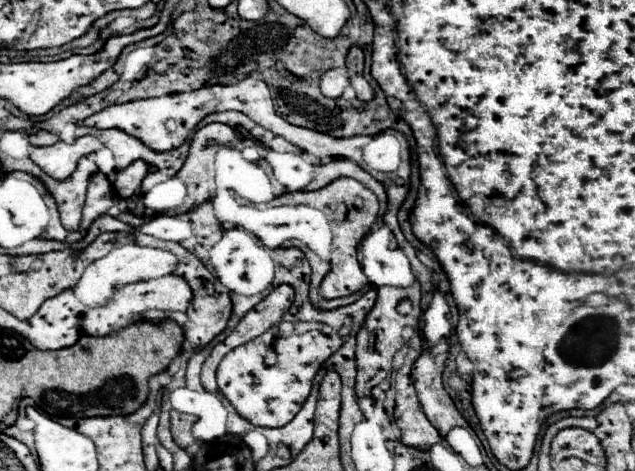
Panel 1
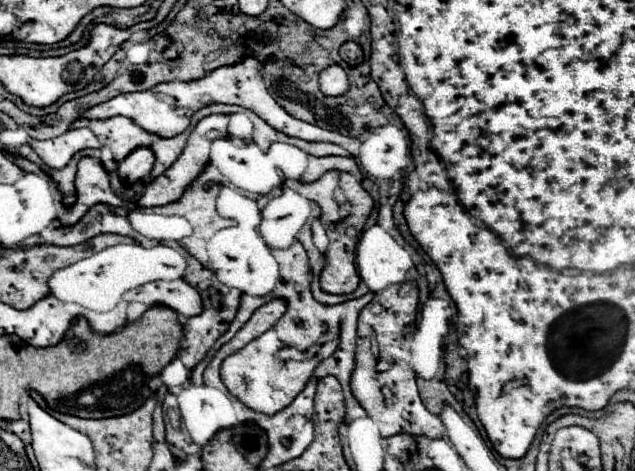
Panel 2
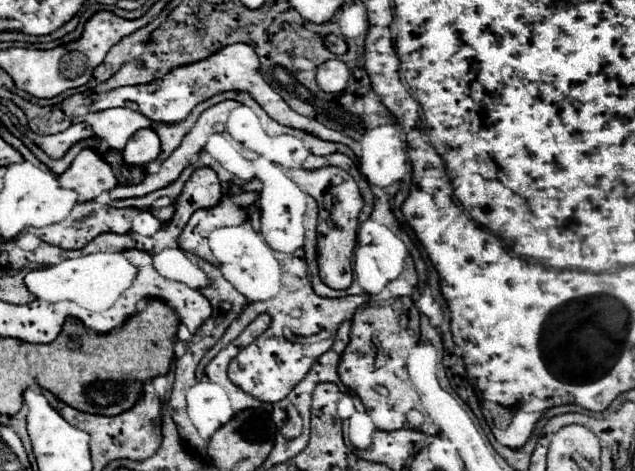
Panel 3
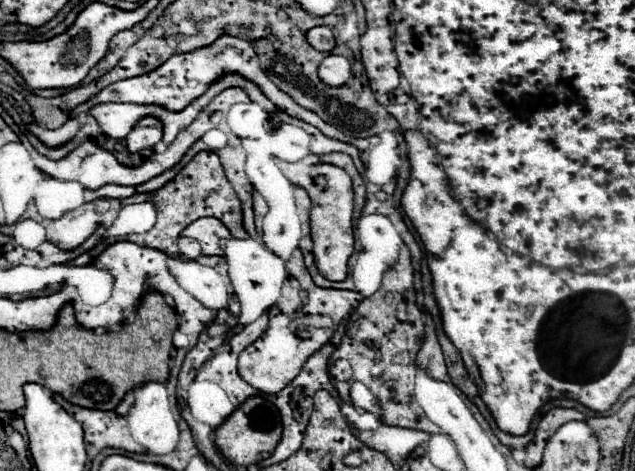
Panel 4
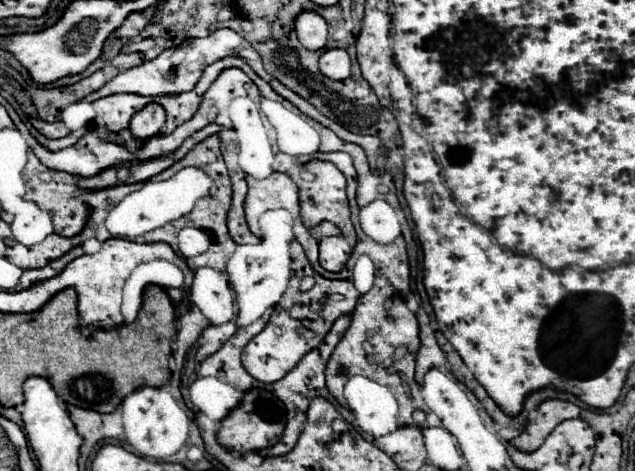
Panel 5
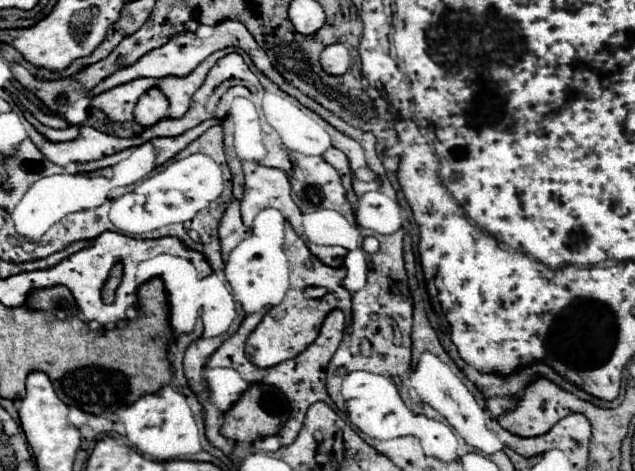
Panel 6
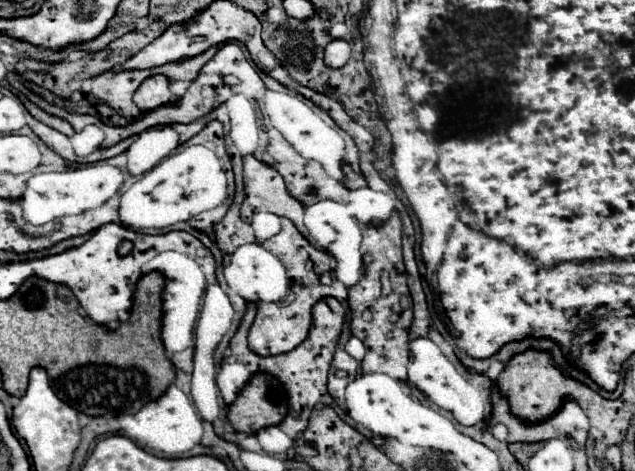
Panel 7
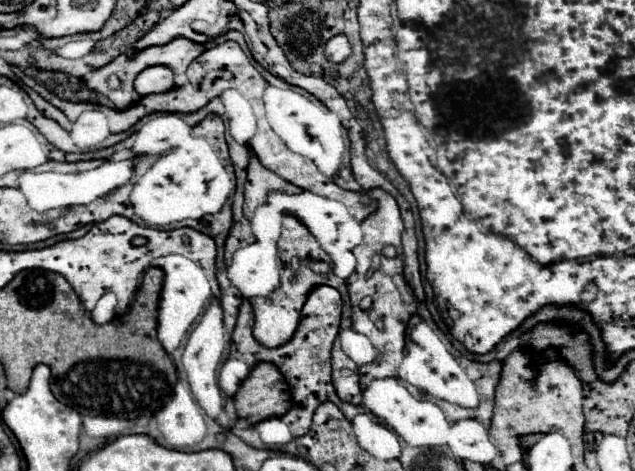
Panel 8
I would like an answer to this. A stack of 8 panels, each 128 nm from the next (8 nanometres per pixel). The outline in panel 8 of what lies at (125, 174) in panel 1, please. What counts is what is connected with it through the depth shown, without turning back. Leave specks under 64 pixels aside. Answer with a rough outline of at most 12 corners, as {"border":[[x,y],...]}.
{"border":[[166,66],[144,68],[134,88],[140,96],[174,88]]}

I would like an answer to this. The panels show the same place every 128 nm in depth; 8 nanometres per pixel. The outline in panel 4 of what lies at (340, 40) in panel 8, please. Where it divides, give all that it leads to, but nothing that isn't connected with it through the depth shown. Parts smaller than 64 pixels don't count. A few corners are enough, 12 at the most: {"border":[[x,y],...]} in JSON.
{"border":[[328,54],[318,76],[328,86],[342,86],[350,78],[350,62]]}

